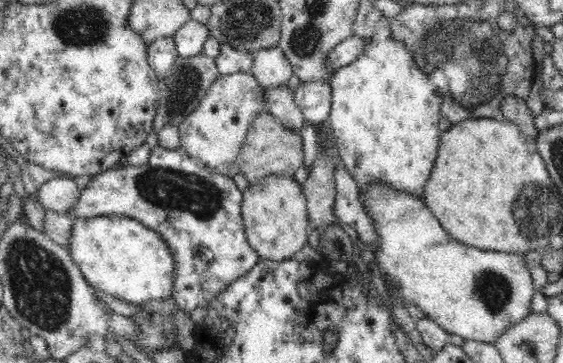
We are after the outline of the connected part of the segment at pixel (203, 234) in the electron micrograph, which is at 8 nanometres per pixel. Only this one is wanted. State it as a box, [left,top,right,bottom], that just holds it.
[72,144,261,313]

